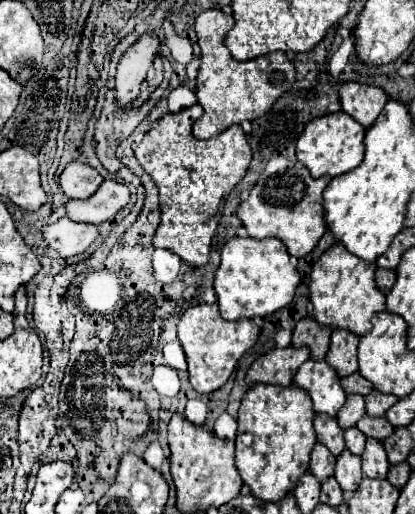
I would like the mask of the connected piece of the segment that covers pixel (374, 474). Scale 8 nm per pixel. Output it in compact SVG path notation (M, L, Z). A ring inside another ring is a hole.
M367 438L365 444L365 452L361 454L363 458L363 472L369 478L385 478L387 470L389 470L389 460L385 454L385 448L379 440Z

